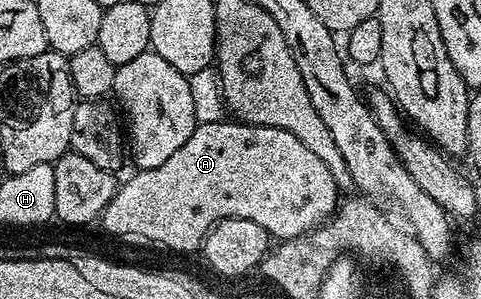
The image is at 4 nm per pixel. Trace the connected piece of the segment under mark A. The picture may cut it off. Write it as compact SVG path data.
M221 120L219 122L197 125L196 130L186 140L186 144L174 152L168 160L163 161L156 168L150 168L149 170L137 169L133 178L128 178L125 182L123 179L117 185L116 194L110 200L110 204L106 204L104 209L102 223L104 222L105 232L113 234L116 238L145 238L146 241L153 242L156 246L165 246L168 250L177 250L180 254L188 254L191 250L199 251L209 230L224 218L254 220L254 224L259 224L262 228L266 228L266 232L273 239L283 240L302 237L304 234L311 233L316 227L323 225L336 213L338 187L334 176L330 176L330 168L326 168L326 164L322 164L322 160L318 160L318 156L314 156L314 152L310 152L310 148L306 148L306 144L302 144L302 140L298 140L298 136L294 136L294 132L286 132L282 128L274 128L273 126L254 126L243 120L232 121L236 122Z

